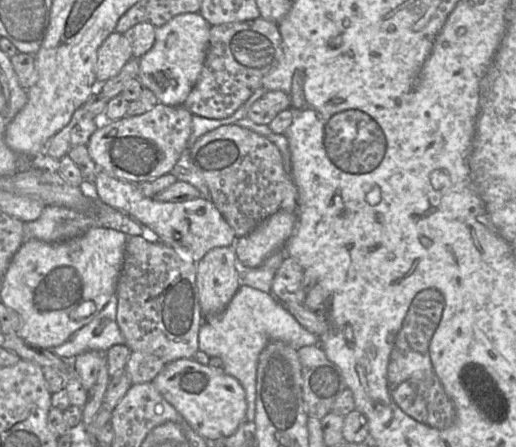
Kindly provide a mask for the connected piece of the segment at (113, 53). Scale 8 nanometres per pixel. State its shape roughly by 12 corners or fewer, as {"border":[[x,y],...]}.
{"border":[[112,32],[98,49],[97,82],[116,76],[132,58],[124,34]]}

